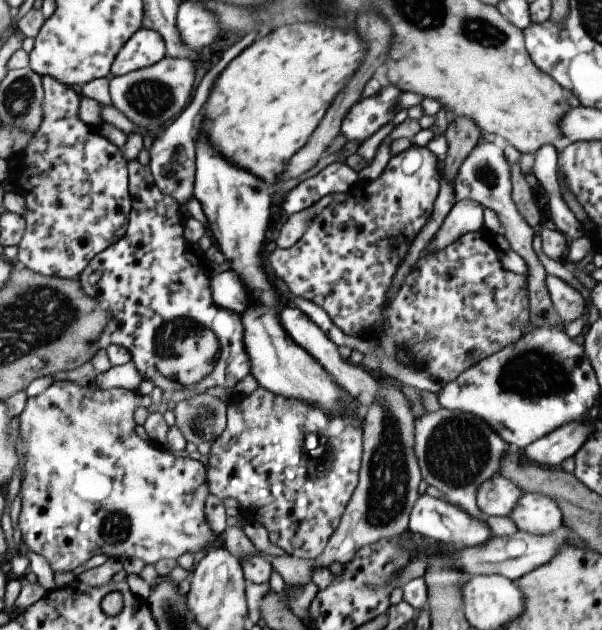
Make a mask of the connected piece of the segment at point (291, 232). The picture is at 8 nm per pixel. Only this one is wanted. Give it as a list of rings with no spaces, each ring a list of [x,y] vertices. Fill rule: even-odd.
[[[332,194],[324,195],[308,209],[289,215],[278,231],[278,238],[275,240],[276,248],[288,249],[292,247],[302,237],[311,219],[320,213],[320,210],[324,209],[332,199]]]

